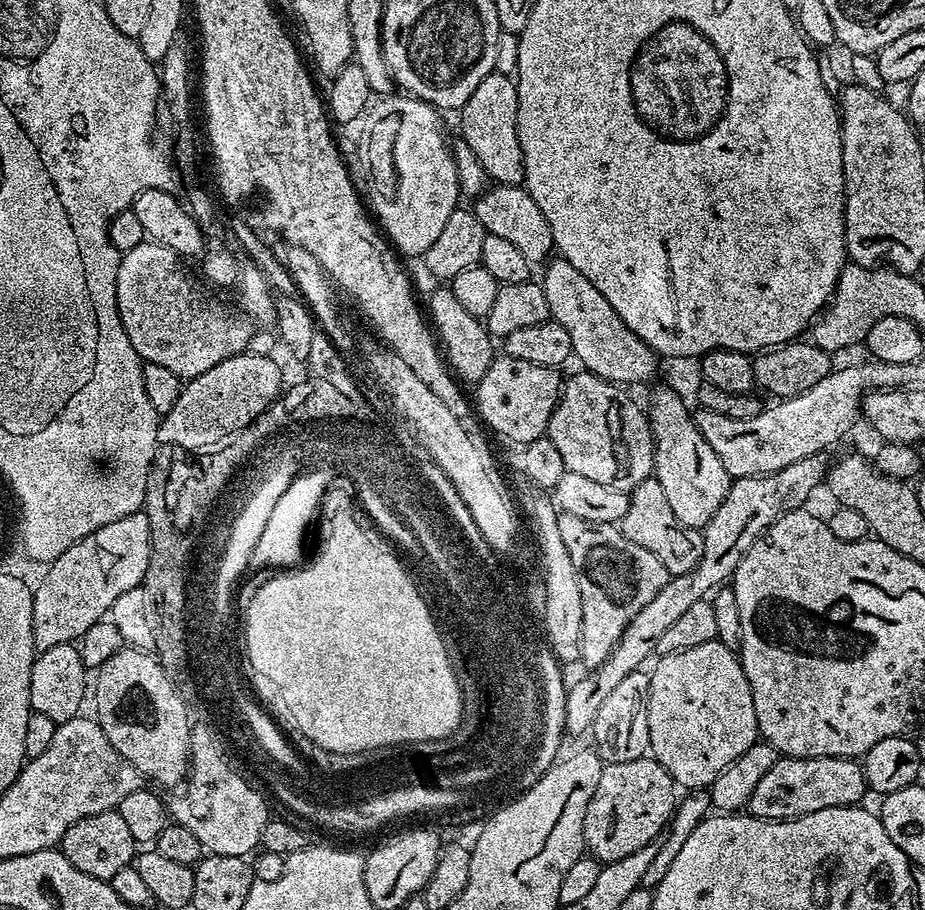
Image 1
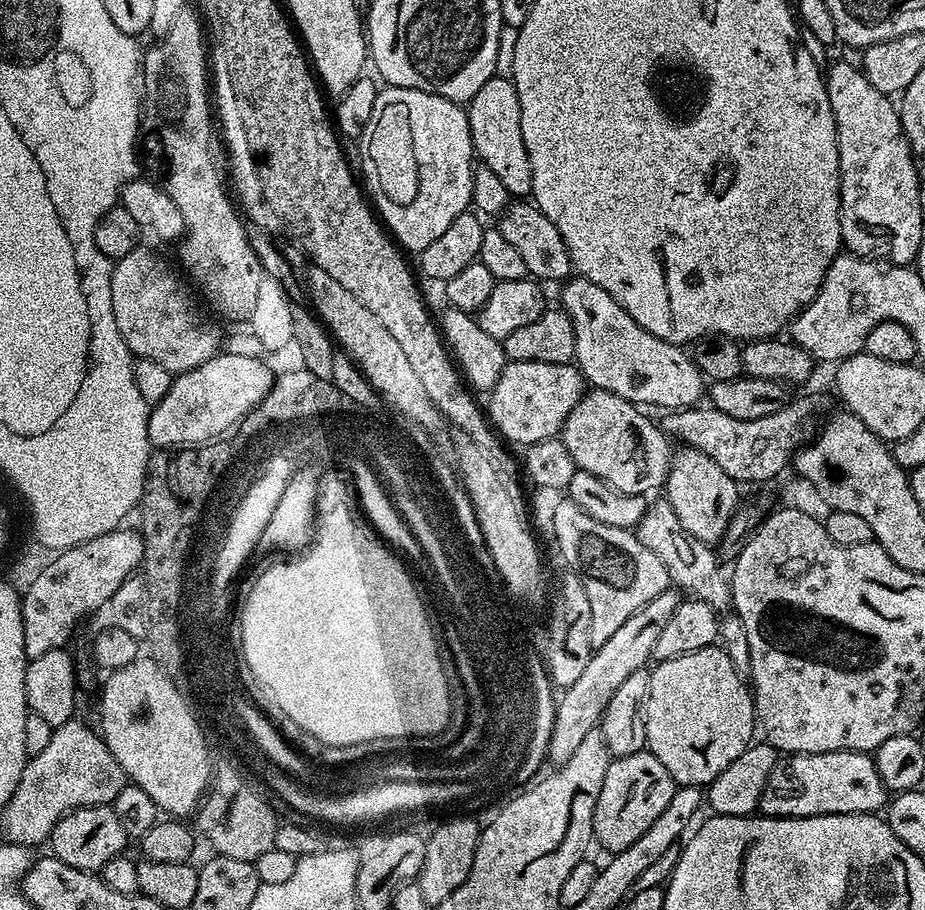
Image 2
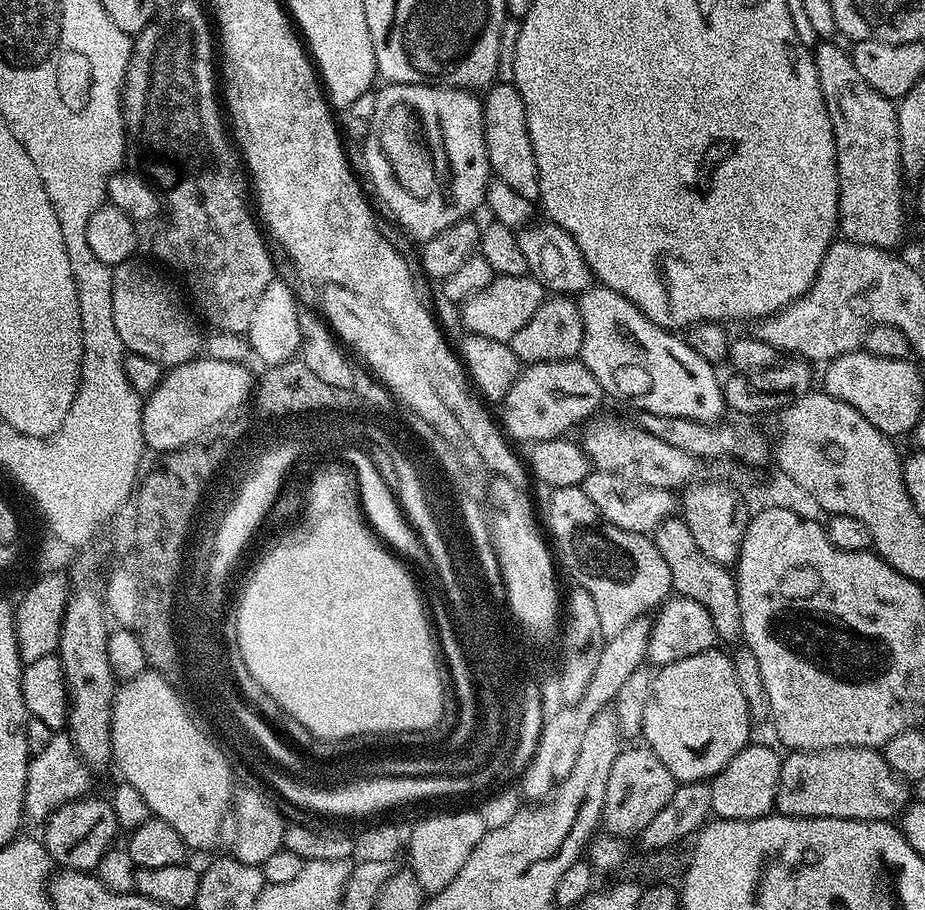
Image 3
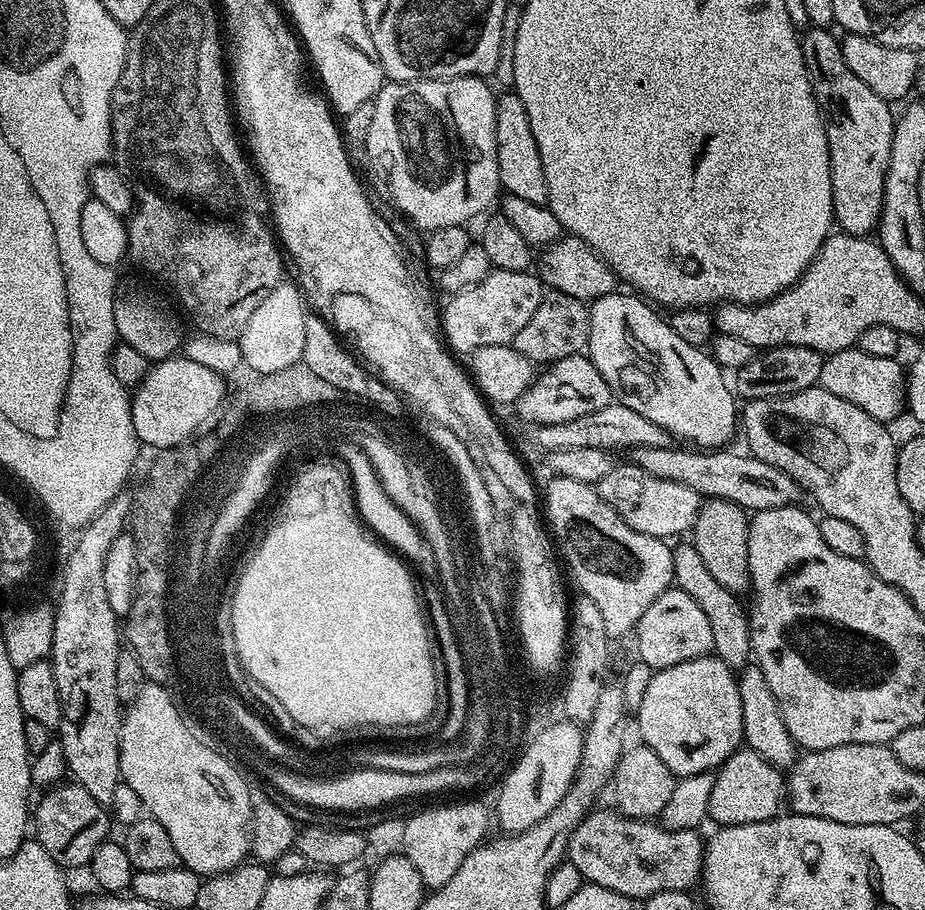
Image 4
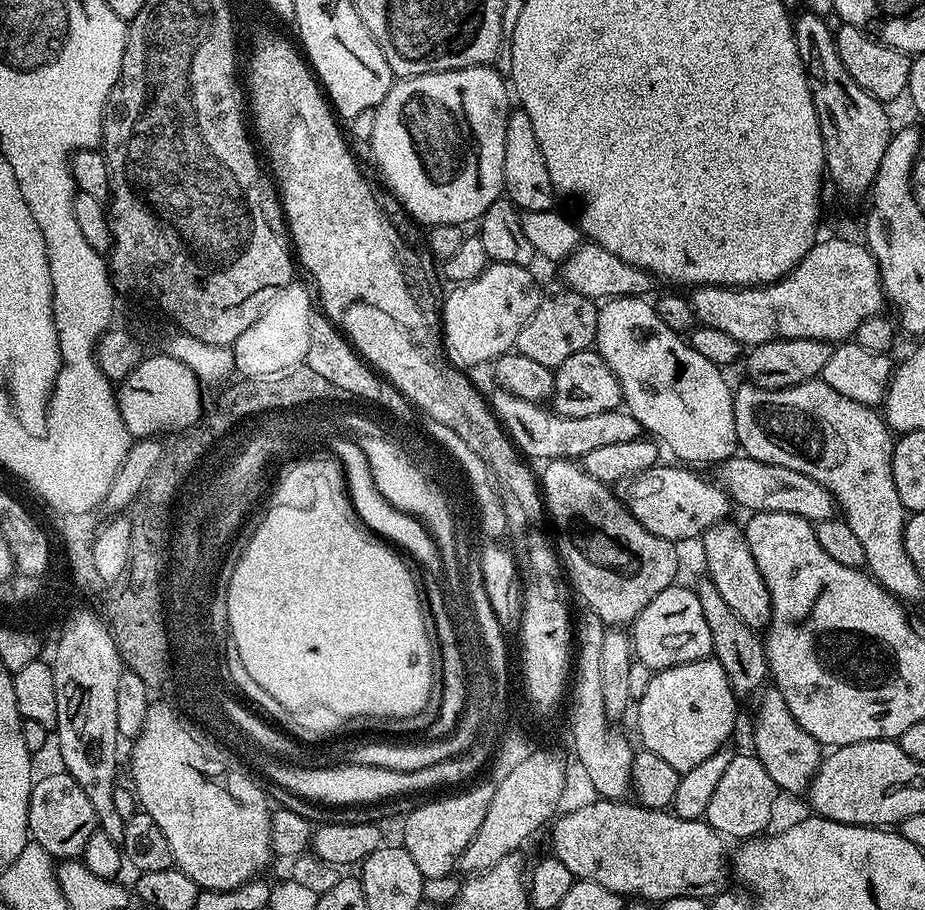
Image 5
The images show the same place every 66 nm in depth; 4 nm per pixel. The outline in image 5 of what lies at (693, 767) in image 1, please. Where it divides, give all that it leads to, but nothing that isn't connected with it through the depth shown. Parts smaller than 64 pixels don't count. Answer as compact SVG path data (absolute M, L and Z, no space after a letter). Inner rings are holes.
M715 658L690 662L655 673L650 686L646 686L646 694L642 694L638 701L637 708L640 709L636 712L636 720L640 723L640 740L644 743L641 745L647 751L658 754L658 758L663 758L670 766L674 766L678 773L694 770L694 766L706 762L710 754L729 743L728 739L736 728L736 703L738 697L726 678L726 670L722 670Z

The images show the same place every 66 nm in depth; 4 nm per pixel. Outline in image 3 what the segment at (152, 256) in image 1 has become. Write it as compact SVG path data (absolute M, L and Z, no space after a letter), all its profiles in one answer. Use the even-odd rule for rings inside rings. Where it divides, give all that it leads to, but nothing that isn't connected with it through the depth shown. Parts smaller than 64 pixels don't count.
M117 264L112 268L112 309L114 310L114 330L118 330L118 338L122 338L125 349L134 354L146 354L146 358L154 358L154 362L164 365L165 369L176 368L188 360L197 359L196 352L202 348L202 336L192 325L192 316L184 309L176 288L164 276L159 276L148 264Z

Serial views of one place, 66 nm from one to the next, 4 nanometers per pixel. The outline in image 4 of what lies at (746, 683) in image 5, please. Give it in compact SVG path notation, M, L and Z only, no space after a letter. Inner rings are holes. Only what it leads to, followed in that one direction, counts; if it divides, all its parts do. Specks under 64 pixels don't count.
M690 542L675 545L672 548L672 561L674 562L674 574L672 579L675 587L681 588L694 602L698 602L702 614L710 621L710 634L714 637L712 652L723 664L727 664L733 670L740 670L753 659L752 635L748 625L748 608L740 605L741 597L735 592L726 590L726 586L720 586L714 574L706 570L706 562L698 555L698 550Z

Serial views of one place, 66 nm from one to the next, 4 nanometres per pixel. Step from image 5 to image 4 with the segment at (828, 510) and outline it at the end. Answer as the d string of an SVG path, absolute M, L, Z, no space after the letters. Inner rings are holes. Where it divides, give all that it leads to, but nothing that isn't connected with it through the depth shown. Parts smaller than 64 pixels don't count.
M669 446L666 448L635 449L634 463L658 478L666 478L670 482L682 482L686 486L690 486L693 490L699 492L701 497L713 500L729 500L739 508L743 508L752 514L771 508L796 506L801 503L802 489L800 484L794 482L794 478L790 478L790 474L778 470L778 466L774 466L770 462L762 462L757 456L745 454L743 451L741 451L742 453L728 452L729 450L690 450L692 452L687 452L687 447L678 447L682 448Z

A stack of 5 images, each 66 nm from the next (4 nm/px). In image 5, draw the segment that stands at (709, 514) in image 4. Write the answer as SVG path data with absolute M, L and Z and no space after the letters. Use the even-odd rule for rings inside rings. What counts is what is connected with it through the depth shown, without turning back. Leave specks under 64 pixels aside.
M721 522L704 531L704 564L708 567L707 579L722 594L730 610L746 622L746 626L764 630L772 619L772 603L770 590L766 590L766 582L758 570L758 562L754 562L754 554L750 554L748 539L744 536L744 528L733 522Z

